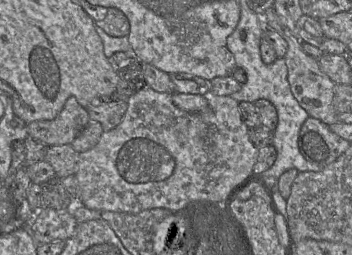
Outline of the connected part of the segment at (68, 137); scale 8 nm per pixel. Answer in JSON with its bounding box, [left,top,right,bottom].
[27,96,90,146]

